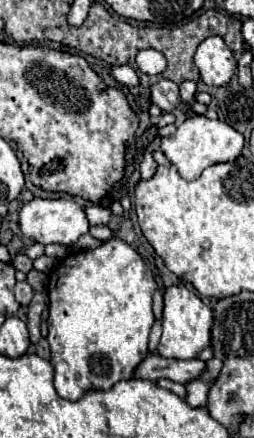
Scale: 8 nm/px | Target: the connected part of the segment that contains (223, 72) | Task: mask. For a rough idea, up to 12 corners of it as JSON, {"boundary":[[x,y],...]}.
{"boundary":[[220,35],[198,45],[194,63],[206,85],[226,85],[234,53]]}

